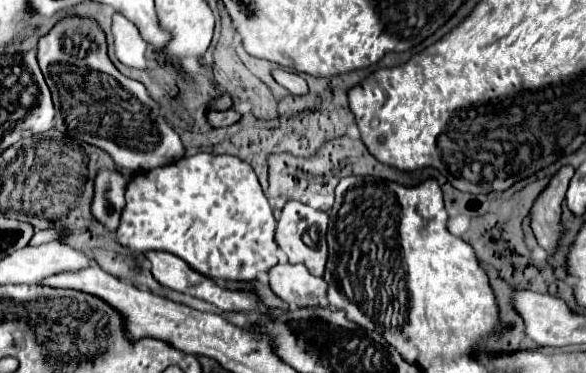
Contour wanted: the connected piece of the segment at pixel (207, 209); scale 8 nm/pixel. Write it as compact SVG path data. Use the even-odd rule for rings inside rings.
M197 153L183 157L181 161L151 169L147 173L135 173L127 183L127 205L117 229L117 241L123 247L145 253L149 249L169 251L181 257L191 269L211 279L253 281L261 271L269 271L279 263L279 247L275 243L275 217L267 197L261 191L251 165L231 155Z

